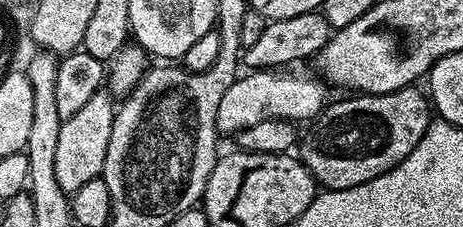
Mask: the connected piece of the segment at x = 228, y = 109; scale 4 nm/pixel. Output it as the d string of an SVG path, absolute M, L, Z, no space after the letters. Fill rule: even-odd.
M281 68L245 73L231 84L231 88L227 88L227 92L223 92L223 100L219 100L219 112L215 112L218 135L235 136L243 128L251 128L251 124L259 124L259 120L272 118L285 118L294 124L302 124L301 122L305 121L308 123L316 119L327 105L326 83L312 73L311 75L289 74L293 72L286 72Z

